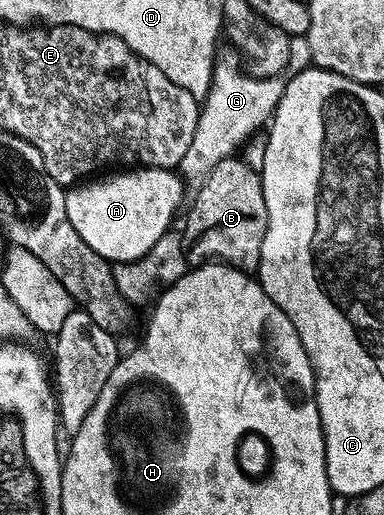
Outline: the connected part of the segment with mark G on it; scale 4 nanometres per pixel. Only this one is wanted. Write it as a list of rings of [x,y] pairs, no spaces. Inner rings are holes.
[[[225,44],[217,50],[213,60],[210,87],[203,98],[190,145],[181,159],[182,167],[200,167],[202,171],[207,171],[218,161],[229,158],[239,143],[254,129],[271,120],[284,92],[285,78],[280,75],[251,76],[242,70],[241,65],[239,52],[231,44]]]

